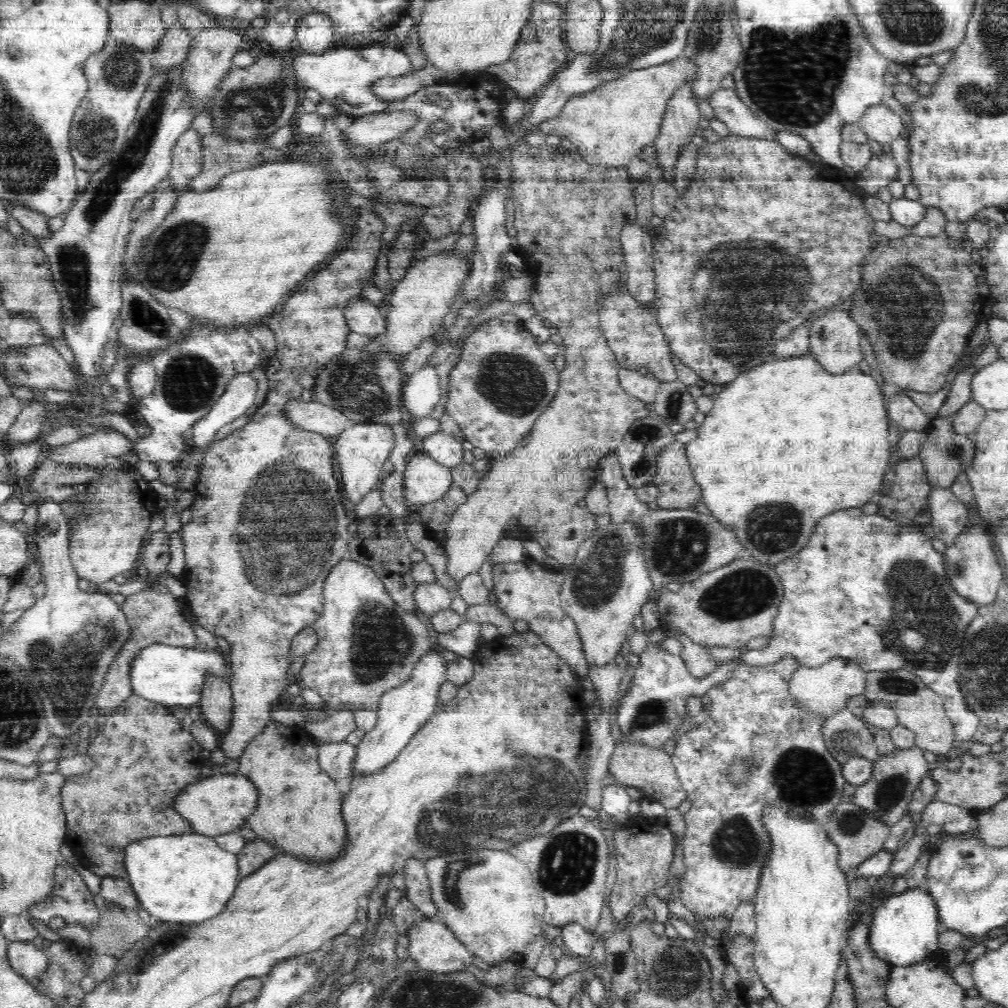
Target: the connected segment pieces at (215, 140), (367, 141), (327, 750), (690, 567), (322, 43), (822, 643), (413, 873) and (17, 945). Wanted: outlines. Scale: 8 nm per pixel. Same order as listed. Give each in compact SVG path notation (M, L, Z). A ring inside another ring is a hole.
M212 132L208 136L204 137L203 151L202 151L202 168L190 182L190 188L194 191L204 192L208 189L212 189L220 184L222 177L230 174L231 172L236 172L242 169L249 169L257 167L262 164L263 159L260 155L259 144L266 143L267 145L268 136L264 137L263 140L252 142L236 142L235 140L227 140L225 132Z
M382 112L353 118L344 130L344 139L355 147L373 147L396 140L418 122L414 112Z
M329 742L317 745L318 760L322 772L332 780L342 780L352 775L356 747L342 742Z
M610 452L597 469L597 483L606 488L609 502L610 520L616 525L634 523L640 529L643 538L642 552L645 567L654 584L649 599L656 600L669 583L690 583L698 580L705 572L720 568L743 554L742 545L737 541L734 532L728 531L708 514L698 514L692 509L659 509L650 510L640 502L635 490L630 489L624 481L618 456Z
M308 10L298 22L296 40L300 50L310 54L324 54L336 47L334 24L326 13Z
M860 508L840 510L824 516L816 526L816 532L814 532L810 544L804 546L798 554L790 556L788 560L778 562L776 568L774 568L780 578L780 583L782 583L784 598L780 602L778 616L774 619L773 631L769 635L768 644L759 650L743 649L738 658L743 664L752 666L774 664L779 659L792 656L797 661L798 666L807 666L808 668L818 668L818 666L822 666L828 660L836 657L849 659L867 672L893 671L907 668L908 671L917 674L920 680L928 688L932 688L942 699L946 716L950 719L950 723L954 725L954 745L965 748L969 742L972 742L972 738L979 728L980 719L968 708L964 696L962 696L961 687L958 684L962 665L958 666L958 662L960 662L960 654L962 654L962 643L966 629L977 615L979 606L969 600L964 600L950 587L950 583L948 583L948 579L945 577L944 565L944 553L936 552L932 546L931 539L924 535L923 531L916 526L901 526L892 520L880 516L878 513L868 516Z
M408 859L402 870L406 898L420 910L420 916L434 918L437 908L431 897L430 881L423 861Z
M30 941L10 943L8 961L14 971L33 982L50 966L48 956L44 954L42 948L36 948Z

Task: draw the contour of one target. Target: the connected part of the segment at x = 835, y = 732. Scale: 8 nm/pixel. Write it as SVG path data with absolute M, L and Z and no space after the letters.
M845 708L824 719L823 737L827 749L842 765L855 756L866 756L868 760L876 758L874 737L867 728L867 723Z

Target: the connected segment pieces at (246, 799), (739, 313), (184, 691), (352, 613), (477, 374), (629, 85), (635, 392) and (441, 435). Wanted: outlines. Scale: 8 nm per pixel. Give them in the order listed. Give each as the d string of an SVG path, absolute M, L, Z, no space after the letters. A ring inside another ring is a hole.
M216 773L201 778L198 782L189 784L184 791L180 791L175 796L173 807L174 812L189 821L194 833L215 837L240 830L247 818L254 814L257 802L257 788L244 775Z
M730 134L714 143L704 140L698 147L697 167L693 179L688 188L683 193L679 193L678 200L669 212L669 216L663 219L663 224L654 231L655 299L651 307L655 311L657 323L668 341L673 356L680 358L682 363L691 368L706 383L714 384L720 388L731 383L742 372L748 372L758 364L772 360L772 346L778 340L789 335L788 324L792 326L790 330L794 332L794 329L800 324L810 322L808 318L806 320L760 320L760 318L794 318L794 316L798 316L798 312L802 308L806 308L806 316L810 316L812 312L816 313L818 308L830 309L830 306L834 306L838 302L849 300L853 292L858 290L861 285L861 266L872 250L870 235L874 233L875 220L866 210L863 196L856 185L852 188L850 178L844 178L838 182L814 180L812 178L812 162L808 164L806 157L802 160L802 158L790 156L790 152L774 140ZM816 274L818 274L818 294L822 294L822 284L824 284L824 300L822 300L824 306L806 304L810 300L810 292L816 282ZM778 304L790 306L790 310L786 308L786 312L792 312L794 316L786 316L786 312L784 312L784 316L772 316L768 312L768 306L778 306ZM782 324L786 324L784 334L778 334L778 328Z
M156 643L143 648L133 658L130 671L132 695L141 696L158 704L166 704L171 708L178 706L188 708L198 704L205 676L212 673L228 679L226 668L228 664L224 661L224 653L219 649L202 651L196 647L171 647Z
M348 556L332 568L326 579L323 589L324 608L312 624L317 643L305 655L304 665L297 678L309 689L315 690L328 709L377 711L382 695L404 684L410 678L416 663L433 647L426 621L396 604L370 566L358 564Z
M498 317L486 320L482 323L470 336L466 338L463 345L462 354L459 357L459 362L449 372L448 382L448 401L445 403L446 413L449 414L454 422L458 424L460 432L463 434L464 440L468 440L473 447L479 448L486 452L487 459L493 461L499 457L506 457L516 449L528 434L534 428L534 422L538 420L538 416L548 408L548 404L554 400L554 396L559 387L559 375L554 365L553 358L548 357L540 349L540 343L534 342L532 335L525 332L518 323L514 324L511 321L500 321Z
M685 57L630 71L591 91L570 97L558 116L543 121L537 129L570 140L588 164L627 167L658 136L673 92L684 83L691 83L696 73L697 66Z
M619 367L618 378L621 387L630 396L647 404L654 402L661 383L652 373L622 367Z
M442 430L422 437L416 443L418 452L429 455L433 460L447 468L452 469L463 463L462 442Z

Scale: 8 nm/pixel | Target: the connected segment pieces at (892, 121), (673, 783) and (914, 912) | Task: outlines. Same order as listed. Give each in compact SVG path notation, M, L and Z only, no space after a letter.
M884 104L868 108L857 123L868 139L874 139L882 144L891 143L903 136L904 132L902 118Z
M622 735L621 743L615 745L609 760L609 780L618 785L634 786L641 791L645 800L660 802L664 808L678 808L686 800L687 792L681 785L671 756L662 748L648 748L641 742L628 742Z
M908 888L902 893L893 894L886 902L876 906L870 926L870 949L879 960L886 961L891 967L904 967L926 963L939 955L939 927L937 904L933 896L924 888Z

